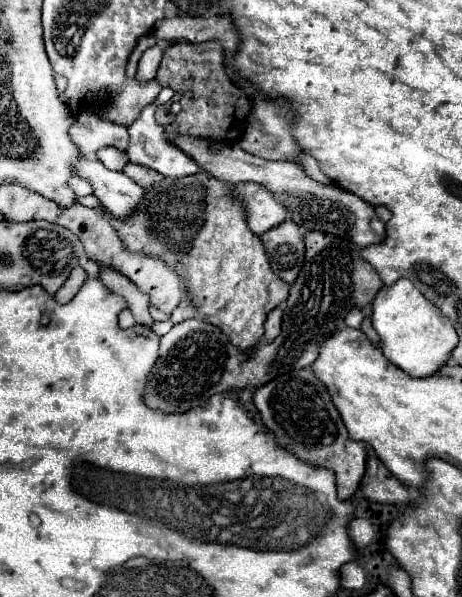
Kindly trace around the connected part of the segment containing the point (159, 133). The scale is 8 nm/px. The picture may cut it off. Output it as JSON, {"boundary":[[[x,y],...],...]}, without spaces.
{"boundary":[[[159,93],[159,97],[155,99],[155,103],[151,103],[147,109],[141,111],[139,119],[129,127],[129,137],[131,137],[131,143],[129,143],[129,149],[127,149],[127,155],[131,159],[131,163],[137,163],[137,165],[143,165],[143,167],[151,167],[155,169],[157,173],[165,175],[165,177],[187,177],[187,175],[193,175],[199,171],[199,165],[189,157],[185,155],[183,151],[179,151],[175,145],[171,143],[165,143],[165,125],[161,125],[157,119],[155,119],[155,111],[161,103],[165,101],[171,101],[173,93]]]}

